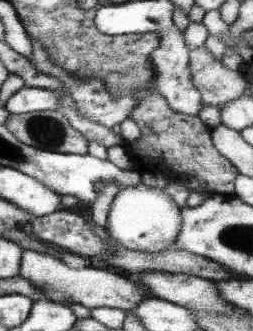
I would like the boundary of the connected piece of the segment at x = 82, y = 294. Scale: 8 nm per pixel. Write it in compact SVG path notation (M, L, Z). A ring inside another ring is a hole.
M31 249L22 250L19 274L31 282L35 289L42 291L47 300L57 302L60 306L73 302L89 309L105 306L127 311L139 301L147 299L142 291L139 291L136 282L127 277L92 266L74 269L65 265L61 259Z

